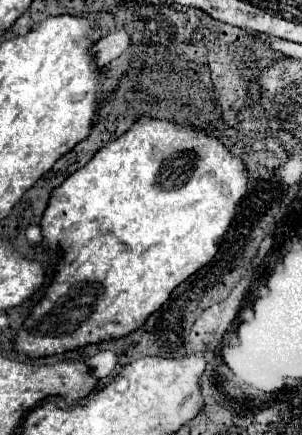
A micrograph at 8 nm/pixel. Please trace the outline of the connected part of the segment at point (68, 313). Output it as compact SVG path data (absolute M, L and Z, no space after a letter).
M161 118L149 120L145 124L135 122L125 134L121 134L119 138L115 138L113 142L103 146L81 170L73 172L61 186L57 186L53 190L47 210L41 220L41 232L45 238L45 246L57 248L57 244L59 244L59 248L63 252L63 262L59 262L59 266L55 270L55 280L47 288L45 298L33 308L29 320L21 326L21 330L15 338L17 352L31 356L31 358L51 356L51 354L75 350L83 344L95 344L95 342L101 342L107 338L119 338L119 336L125 336L125 334L137 330L145 322L145 318L149 318L149 314L153 314L161 304L165 304L169 300L169 294L173 292L173 288L177 288L191 274L195 274L199 268L203 268L205 264L209 264L213 260L223 234L229 230L229 226L235 218L237 204L247 194L247 182L249 182L249 170L243 162L243 156L233 154L227 146L223 146L217 138L207 136L203 130L195 130L191 126L181 126L173 120L161 120Z

